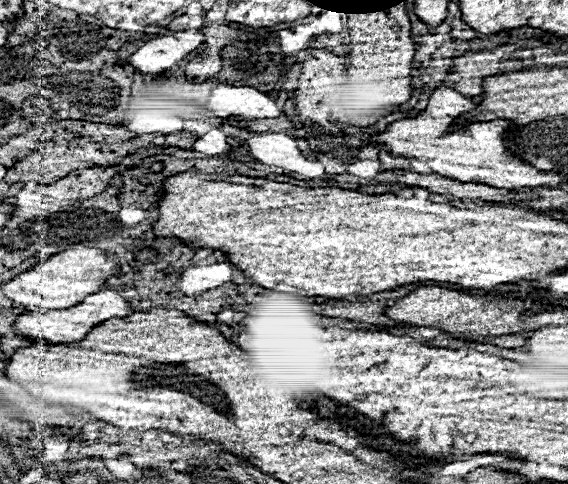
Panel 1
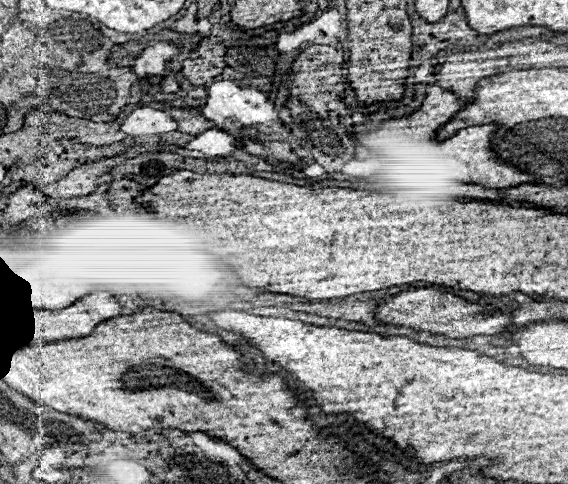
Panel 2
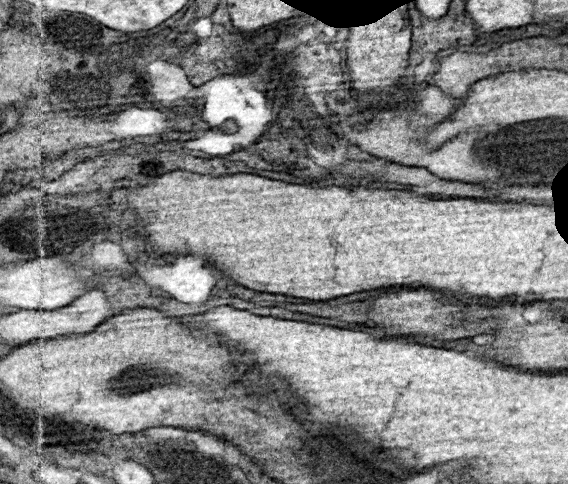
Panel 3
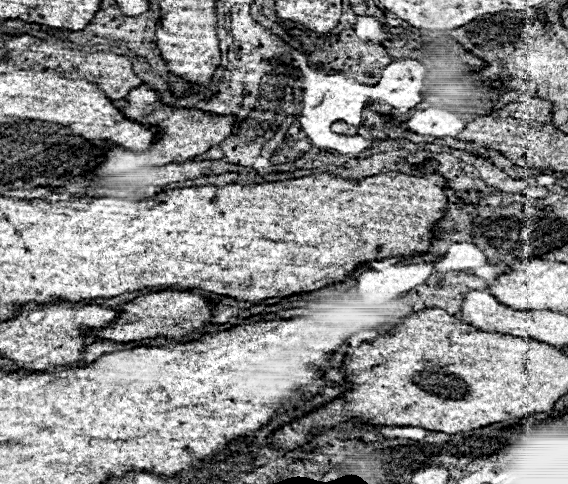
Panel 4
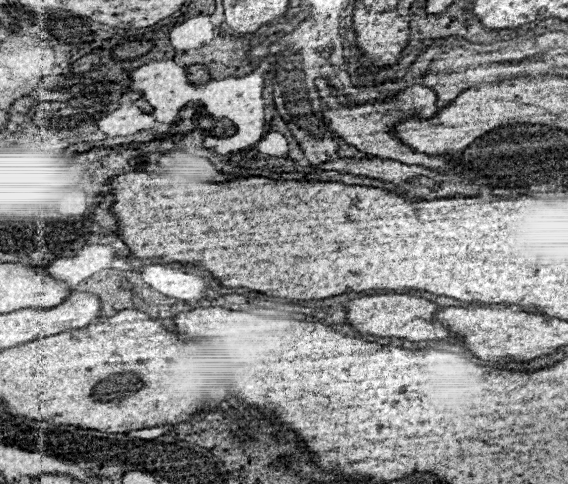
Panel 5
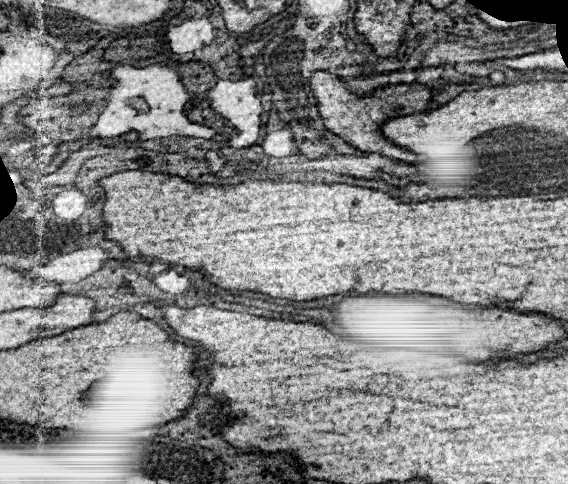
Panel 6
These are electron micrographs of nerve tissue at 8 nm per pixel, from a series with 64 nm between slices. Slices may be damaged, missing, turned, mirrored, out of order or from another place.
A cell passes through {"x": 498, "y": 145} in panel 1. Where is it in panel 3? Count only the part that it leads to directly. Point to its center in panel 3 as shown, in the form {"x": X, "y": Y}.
{"x": 401, "y": 138}

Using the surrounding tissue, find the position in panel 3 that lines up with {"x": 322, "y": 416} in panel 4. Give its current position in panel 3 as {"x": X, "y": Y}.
{"x": 245, "y": 416}

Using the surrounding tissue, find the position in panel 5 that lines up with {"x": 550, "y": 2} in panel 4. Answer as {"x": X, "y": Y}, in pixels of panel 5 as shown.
{"x": 17, "y": 2}

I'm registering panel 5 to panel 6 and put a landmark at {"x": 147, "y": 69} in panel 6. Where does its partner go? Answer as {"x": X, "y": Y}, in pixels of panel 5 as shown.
{"x": 147, "y": 69}

